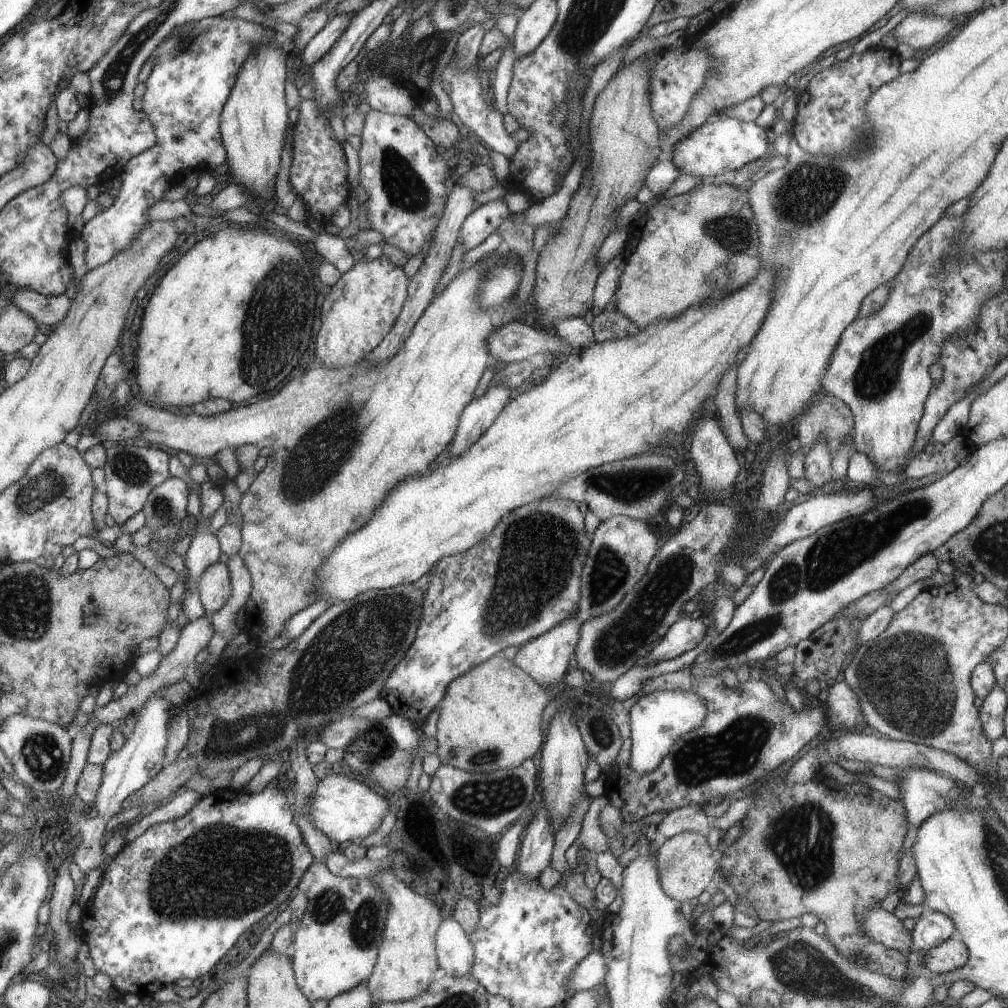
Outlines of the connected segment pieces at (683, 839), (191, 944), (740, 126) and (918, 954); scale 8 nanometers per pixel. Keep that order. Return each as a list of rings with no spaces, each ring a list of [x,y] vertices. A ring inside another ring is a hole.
[[[692,831],[675,834],[660,846],[655,856],[659,870],[660,886],[664,892],[678,902],[686,903],[710,889],[716,872],[717,855],[710,846],[706,835]]]
[[[273,783],[254,794],[232,788],[218,789],[207,796],[202,796],[197,805],[182,818],[151,826],[141,837],[134,839],[111,859],[94,899],[86,905],[81,914],[80,937],[89,946],[90,956],[97,970],[110,977],[113,986],[122,996],[126,994],[138,994],[142,998],[152,996],[180,978],[190,978],[194,982],[202,983],[202,976],[210,975],[216,962],[238,942],[242,932],[246,932],[252,924],[260,922],[260,918],[268,916],[276,906],[280,906],[284,900],[290,898],[292,890],[302,882],[312,863],[312,853],[304,842],[300,828],[294,822],[289,798],[280,786]]]
[[[716,117],[680,139],[680,142],[673,146],[669,158],[682,175],[692,175],[696,178],[718,176],[730,170],[738,170],[768,152],[766,132],[766,128],[757,126],[754,121]]]
[[[940,911],[926,912],[918,917],[911,930],[913,943],[907,956],[909,976],[905,981],[916,977],[916,970],[923,967],[923,958],[927,950],[950,939],[954,928],[950,918]]]

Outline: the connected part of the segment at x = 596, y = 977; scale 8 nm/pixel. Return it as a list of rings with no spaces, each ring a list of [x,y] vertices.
[[[593,951],[578,963],[568,986],[576,993],[602,985],[607,977],[607,968],[607,960],[602,951]]]

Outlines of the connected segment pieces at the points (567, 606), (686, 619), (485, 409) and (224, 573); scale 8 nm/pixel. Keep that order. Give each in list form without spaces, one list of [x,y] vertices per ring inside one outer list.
[[[532,502],[505,514],[502,520],[494,527],[494,530],[488,535],[488,538],[471,546],[470,549],[464,552],[441,558],[438,564],[430,570],[429,589],[426,590],[423,598],[421,619],[418,632],[415,634],[415,642],[401,658],[398,666],[388,676],[386,685],[380,691],[379,698],[383,698],[388,702],[395,715],[409,719],[410,722],[422,728],[426,716],[438,704],[441,704],[440,700],[443,700],[447,689],[450,688],[450,684],[455,678],[462,677],[471,668],[487,661],[490,657],[494,657],[494,654],[498,654],[498,652],[503,651],[508,646],[522,647],[536,637],[546,634],[551,628],[559,625],[562,621],[579,614],[583,568],[585,560],[588,558],[590,547],[591,536],[585,529],[585,518],[580,513],[578,504],[574,502]]]
[[[683,614],[675,623],[672,623],[672,626],[669,626],[664,638],[649,652],[646,657],[650,659],[648,666],[676,658],[692,649],[698,650],[707,632],[708,627],[705,622]]]
[[[505,385],[489,386],[488,391],[478,400],[472,401],[462,411],[460,417],[460,426],[456,429],[454,438],[452,438],[452,446],[449,447],[449,454],[446,458],[456,458],[462,453],[465,453],[489,428],[494,424],[500,411],[506,406],[510,400],[510,391]]]
[[[216,562],[201,574],[197,591],[208,616],[218,613],[230,600],[230,592],[233,592],[230,579],[231,574],[228,574],[228,567],[224,563]]]

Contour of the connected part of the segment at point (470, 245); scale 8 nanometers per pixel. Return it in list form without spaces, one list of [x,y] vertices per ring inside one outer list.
[[[501,198],[488,201],[464,219],[459,230],[459,241],[462,241],[464,246],[471,250],[482,244],[510,216],[508,206]]]

